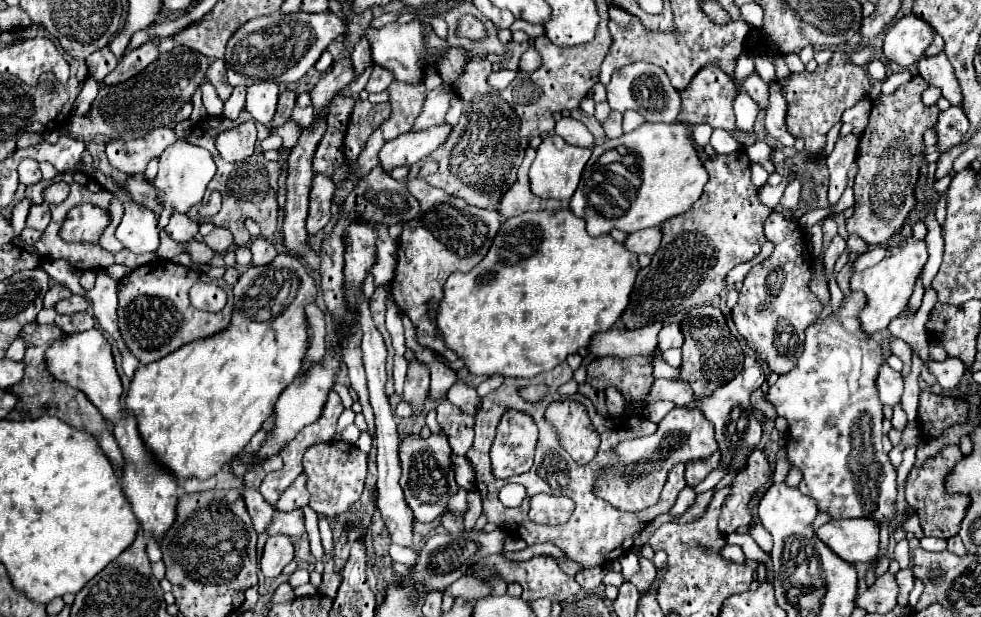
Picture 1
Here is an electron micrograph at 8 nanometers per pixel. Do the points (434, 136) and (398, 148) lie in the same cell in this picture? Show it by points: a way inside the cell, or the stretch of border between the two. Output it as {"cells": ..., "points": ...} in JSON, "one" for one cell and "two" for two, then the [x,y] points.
{"cells":"one","points":[[416,142]]}

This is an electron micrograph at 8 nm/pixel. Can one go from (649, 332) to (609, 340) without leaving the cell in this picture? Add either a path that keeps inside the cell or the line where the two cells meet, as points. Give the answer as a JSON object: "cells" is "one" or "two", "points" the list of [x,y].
{"cells":"one","points":[[629,342]]}

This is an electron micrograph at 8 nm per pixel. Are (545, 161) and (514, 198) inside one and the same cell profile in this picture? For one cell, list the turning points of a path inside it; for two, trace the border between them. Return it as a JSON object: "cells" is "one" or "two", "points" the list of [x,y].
{"cells":"two","points":[[536,150],[535,160],[528,172],[531,191],[538,198],[556,199],[562,201],[565,205]]}

